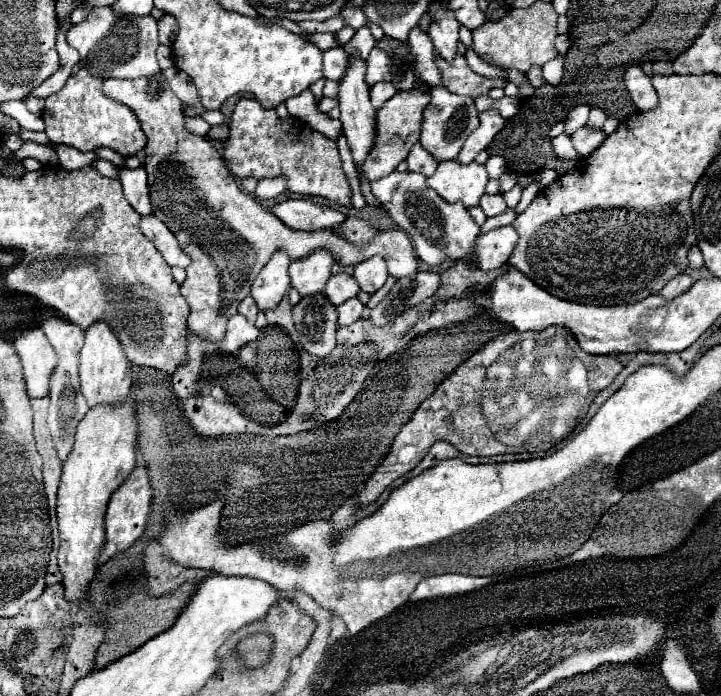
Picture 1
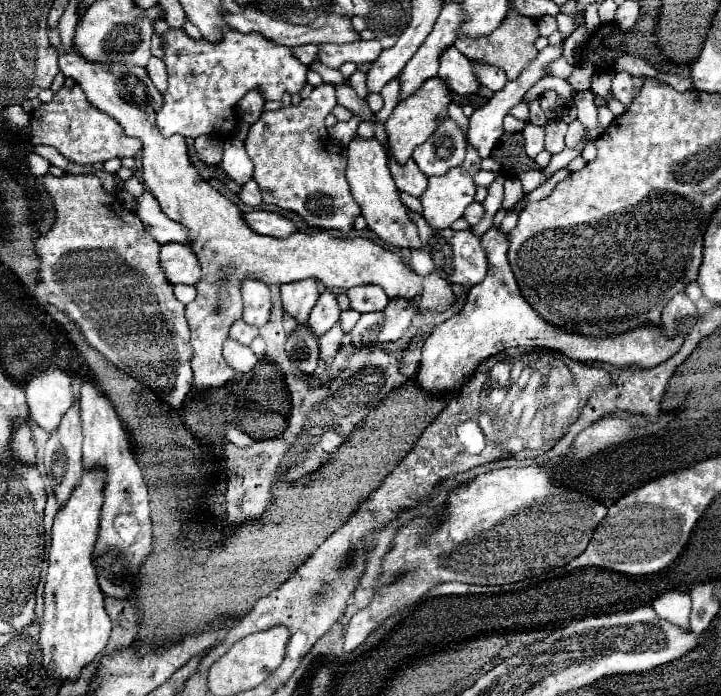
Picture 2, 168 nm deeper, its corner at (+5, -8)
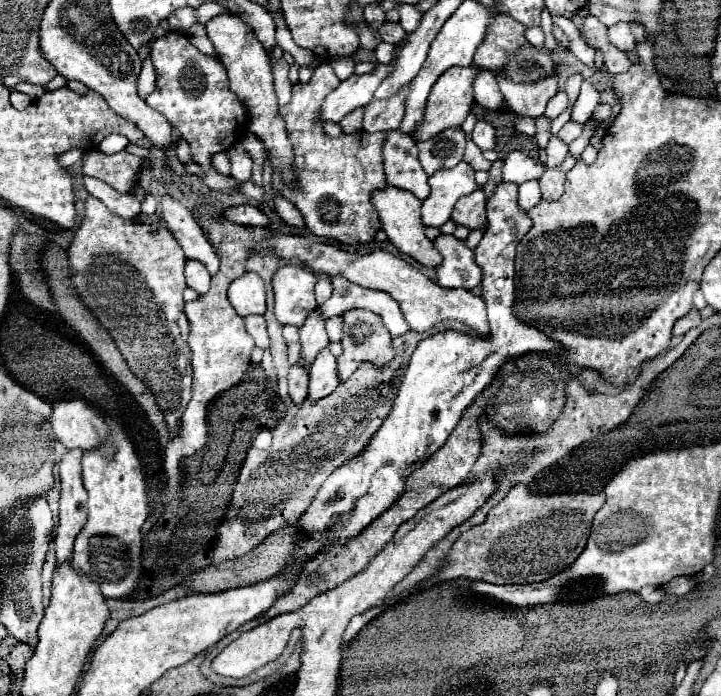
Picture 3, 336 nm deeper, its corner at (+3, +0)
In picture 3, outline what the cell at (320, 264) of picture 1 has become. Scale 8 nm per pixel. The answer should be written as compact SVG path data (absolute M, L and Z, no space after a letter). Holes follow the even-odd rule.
M281 266L273 276L275 292L275 318L281 324L301 326L309 312L317 306L315 288L317 276L299 266Z

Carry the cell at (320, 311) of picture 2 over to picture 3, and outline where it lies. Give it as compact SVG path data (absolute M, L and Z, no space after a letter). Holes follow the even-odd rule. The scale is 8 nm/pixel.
M317 306L305 320L305 324L299 328L301 334L301 362L305 366L309 366L313 362L313 358L319 354L321 348L325 348L325 344L329 344L327 338L327 328L325 328L327 318L321 314L321 306Z

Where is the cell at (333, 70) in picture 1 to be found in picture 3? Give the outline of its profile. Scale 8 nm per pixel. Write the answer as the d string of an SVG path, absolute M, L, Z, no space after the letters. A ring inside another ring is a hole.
M399 128L385 132L385 146L383 146L383 166L385 176L391 186L411 190L419 200L429 196L427 174L419 162L417 146L409 134L403 134Z

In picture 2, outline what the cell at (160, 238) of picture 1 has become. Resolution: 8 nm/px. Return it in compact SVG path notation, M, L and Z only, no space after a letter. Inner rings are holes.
M181 244L161 246L161 264L167 280L171 284L197 286L201 278L201 266L195 254Z

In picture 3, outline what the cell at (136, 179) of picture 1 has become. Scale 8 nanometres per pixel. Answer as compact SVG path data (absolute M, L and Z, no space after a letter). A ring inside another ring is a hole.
M167 194L161 198L161 212L163 212L167 230L179 242L185 256L191 260L203 262L207 266L207 270L211 274L215 274L219 270L219 258L217 258L213 246L207 242L197 220L191 216L189 208L185 208L179 200L175 200L173 196Z

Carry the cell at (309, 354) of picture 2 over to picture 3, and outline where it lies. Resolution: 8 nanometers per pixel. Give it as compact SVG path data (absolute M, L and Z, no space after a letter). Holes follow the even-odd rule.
M297 362L289 370L289 396L295 404L301 404L307 398L307 384L309 384L309 370Z

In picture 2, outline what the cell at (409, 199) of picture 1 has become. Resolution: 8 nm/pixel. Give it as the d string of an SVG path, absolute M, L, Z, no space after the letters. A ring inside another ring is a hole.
M411 212L411 220L415 222L419 230L419 238L423 242L423 250L411 250L411 268L419 276L427 276L437 272L441 278L445 278L451 284L457 286L473 286L479 284L487 274L487 258L481 248L481 236L475 236L471 230L455 232L451 228L445 230L433 230L427 220L415 212Z

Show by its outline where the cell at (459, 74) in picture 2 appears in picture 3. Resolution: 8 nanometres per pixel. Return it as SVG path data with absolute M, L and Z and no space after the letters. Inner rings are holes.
M481 68L473 80L473 90L475 90L475 100L489 108L489 110L499 110L503 102L503 94L495 82L495 74L491 70Z

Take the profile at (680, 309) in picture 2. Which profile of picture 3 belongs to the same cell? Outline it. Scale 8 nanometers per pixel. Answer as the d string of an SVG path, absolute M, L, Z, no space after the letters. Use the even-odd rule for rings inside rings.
M695 308L691 309L683 318L679 318L673 326L673 336L683 336L687 330L691 330L699 325L701 316Z

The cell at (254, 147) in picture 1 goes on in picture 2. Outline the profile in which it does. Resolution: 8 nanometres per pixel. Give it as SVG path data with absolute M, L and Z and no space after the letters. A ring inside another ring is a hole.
M323 82L297 106L291 104L281 110L265 112L263 118L251 126L245 148L253 160L253 180L259 184L265 204L299 214L311 228L349 232L361 208L353 200L345 178L345 148L335 146L327 136L325 116L335 104L335 86Z

